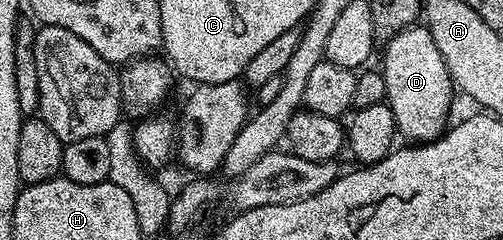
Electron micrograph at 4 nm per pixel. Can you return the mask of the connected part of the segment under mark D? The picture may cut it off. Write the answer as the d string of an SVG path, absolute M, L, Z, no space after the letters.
M414 26L392 36L384 48L385 61L379 65L379 71L385 79L385 100L395 114L398 133L409 142L436 140L450 123L449 107L455 89L435 38L431 38L428 27Z

